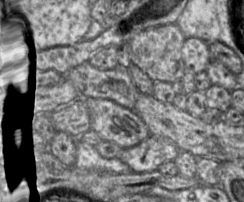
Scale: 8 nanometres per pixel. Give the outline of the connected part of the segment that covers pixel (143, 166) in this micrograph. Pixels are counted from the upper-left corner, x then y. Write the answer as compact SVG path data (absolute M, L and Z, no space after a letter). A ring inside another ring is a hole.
M149 136L128 149L107 141L102 141L95 148L103 158L119 158L135 173L156 171L161 164L174 161L180 151L171 141L158 136Z

